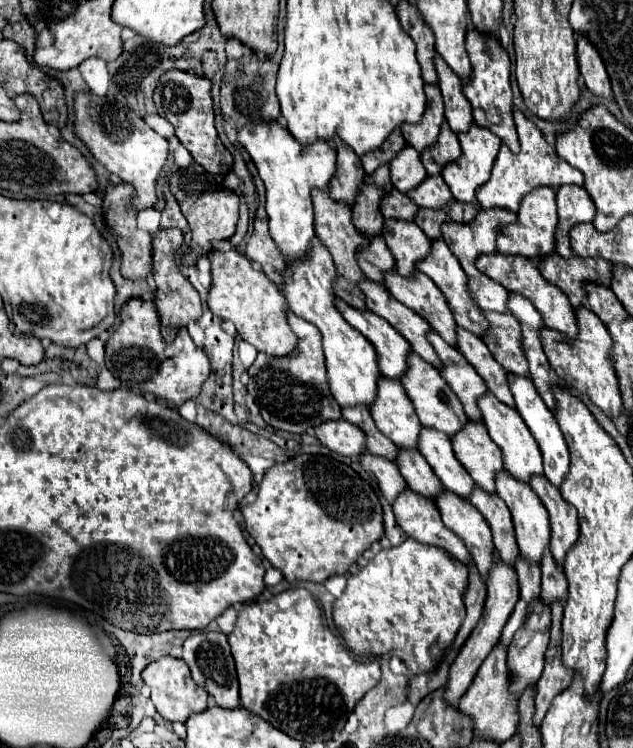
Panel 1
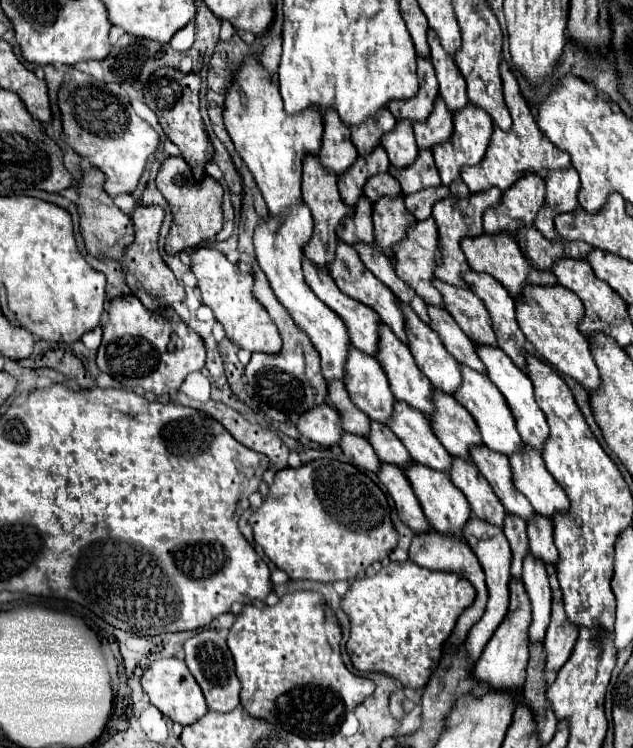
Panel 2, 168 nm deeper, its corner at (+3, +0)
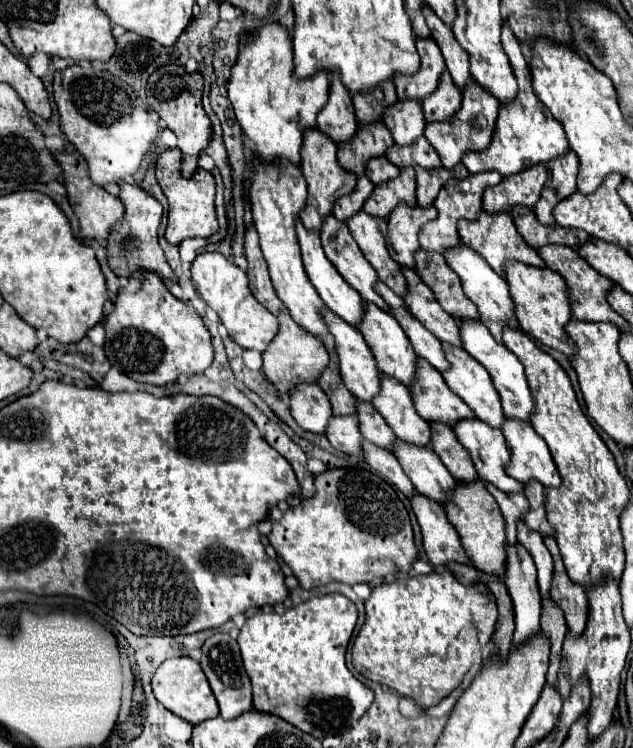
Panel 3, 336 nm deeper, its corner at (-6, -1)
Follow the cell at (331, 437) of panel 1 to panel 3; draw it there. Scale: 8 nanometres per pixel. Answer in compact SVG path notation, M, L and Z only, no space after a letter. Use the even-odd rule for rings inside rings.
M301 384L291 394L291 416L303 430L325 434L333 410L329 398L317 384Z

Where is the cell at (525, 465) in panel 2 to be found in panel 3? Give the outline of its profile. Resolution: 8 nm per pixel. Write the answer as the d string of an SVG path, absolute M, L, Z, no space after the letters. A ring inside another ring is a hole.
M507 418L501 432L511 454L511 462L507 466L509 476L523 484L535 480L541 482L545 488L561 486L561 478L549 454L549 448L531 424Z

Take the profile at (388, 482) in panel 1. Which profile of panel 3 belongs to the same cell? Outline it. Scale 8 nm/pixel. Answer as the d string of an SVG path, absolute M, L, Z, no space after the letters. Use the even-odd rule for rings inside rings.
M333 416L327 426L327 440L335 450L363 460L363 436L357 416Z

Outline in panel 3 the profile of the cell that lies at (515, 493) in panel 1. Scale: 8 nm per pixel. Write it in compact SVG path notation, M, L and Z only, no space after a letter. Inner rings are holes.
M461 420L453 428L457 440L469 450L479 476L503 492L523 492L525 486L507 476L509 450L503 434L481 420Z

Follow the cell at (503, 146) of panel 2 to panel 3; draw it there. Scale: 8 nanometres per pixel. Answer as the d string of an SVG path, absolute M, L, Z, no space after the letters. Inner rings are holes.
M505 22L505 26L503 26L501 42L503 42L505 54L509 56L513 74L515 74L515 78L517 78L519 94L517 94L517 98L515 98L511 104L501 106L499 116L497 116L497 126L495 126L495 134L493 134L491 146L485 148L485 150L481 150L481 152L467 152L467 154L465 154L463 164L465 164L465 168L467 168L471 174L495 170L495 172L499 172L501 176L513 176L513 174L517 174L517 172L523 172L525 168L531 168L531 166L535 166L535 164L545 164L545 162L549 162L549 160L553 160L553 158L563 156L565 152L569 152L569 144L567 144L567 140L565 140L565 132L563 132L561 124L559 124L559 122L549 114L549 110L537 100L537 96L535 96L535 92L533 92L533 88L531 88L531 70L529 70L529 66L527 66L527 62L525 62L525 56L523 56L523 52L521 52L521 46L519 46L519 42L515 40L515 36L513 36L511 28L507 26L507 22Z

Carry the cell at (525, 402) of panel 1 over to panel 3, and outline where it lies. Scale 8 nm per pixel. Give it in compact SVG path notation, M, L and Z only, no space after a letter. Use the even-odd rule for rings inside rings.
M471 320L461 322L461 340L463 340L463 348L477 362L481 362L487 368L487 372L491 374L491 380L501 396L505 416L513 418L513 420L521 420L521 422L531 422L531 416L535 412L535 400L533 400L527 376L525 376L525 368L519 362L519 358L511 350L507 350L503 344L495 342L491 332L485 328L485 324L479 324L479 322L471 322Z

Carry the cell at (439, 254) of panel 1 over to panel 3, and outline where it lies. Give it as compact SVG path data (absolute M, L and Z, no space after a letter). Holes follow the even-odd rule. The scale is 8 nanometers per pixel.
M399 204L389 216L389 252L393 260L403 268L415 270L415 254L419 248L421 228L437 218L437 210L431 208L409 208Z

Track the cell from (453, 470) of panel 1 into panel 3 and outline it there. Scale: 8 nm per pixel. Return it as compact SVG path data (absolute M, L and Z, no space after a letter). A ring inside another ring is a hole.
M381 374L381 392L375 396L373 406L387 420L399 440L421 448L431 448L431 428L425 420L421 420L421 416L417 416L409 388L391 376Z

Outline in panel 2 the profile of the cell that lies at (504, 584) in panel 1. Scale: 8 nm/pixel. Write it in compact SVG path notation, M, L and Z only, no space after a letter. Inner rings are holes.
M470 515L468 523L464 525L464 531L462 531L466 543L470 545L470 549L476 553L484 573L486 573L486 587L488 587L488 607L482 615L482 619L470 629L468 633L468 641L466 641L466 649L472 657L472 661L476 661L484 649L484 645L488 643L488 639L492 637L492 633L496 631L496 627L502 623L502 619L506 617L506 611L508 611L508 603L510 603L510 593L508 593L508 583L510 583L510 545L508 545L508 539L504 537L504 531L502 527L496 527L484 519L478 519L476 515Z

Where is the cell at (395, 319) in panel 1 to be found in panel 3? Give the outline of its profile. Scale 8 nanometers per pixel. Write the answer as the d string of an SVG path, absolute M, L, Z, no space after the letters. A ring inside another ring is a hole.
M329 216L321 230L321 242L325 256L345 278L345 282L355 288L363 300L373 302L381 310L389 312L389 304L385 304L385 300L381 300L381 296L375 292L375 282L379 282L379 276L361 254L347 224L337 222L333 216Z

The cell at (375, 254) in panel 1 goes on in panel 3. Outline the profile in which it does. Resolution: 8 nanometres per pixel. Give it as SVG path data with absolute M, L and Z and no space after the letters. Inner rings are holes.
M363 176L361 180L357 180L357 188L349 194L349 196L343 196L335 202L335 210L333 210L333 216L339 220L339 222L347 222L351 216L355 216L357 212L361 212L367 196L371 196L373 192L373 184L369 182L367 176Z

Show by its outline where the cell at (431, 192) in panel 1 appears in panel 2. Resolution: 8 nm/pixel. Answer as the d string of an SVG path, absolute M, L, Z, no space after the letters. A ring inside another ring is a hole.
M424 149L418 151L416 161L410 163L408 167L404 167L404 169L390 167L390 175L394 175L398 179L398 183L402 185L402 191L406 195L416 193L416 191L422 191L426 187L440 185L440 175L436 171L432 153L430 151L424 151Z

